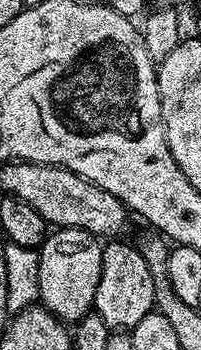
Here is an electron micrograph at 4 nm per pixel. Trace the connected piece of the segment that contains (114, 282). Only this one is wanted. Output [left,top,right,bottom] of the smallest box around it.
[93,241,155,328]

